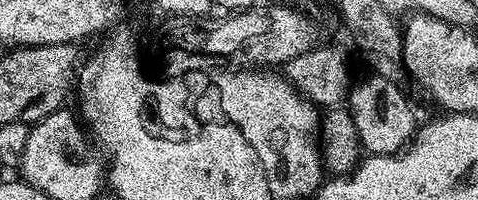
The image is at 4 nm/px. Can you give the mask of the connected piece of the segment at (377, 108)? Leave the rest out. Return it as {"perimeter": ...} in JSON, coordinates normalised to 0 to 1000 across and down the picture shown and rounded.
{"perimeter":[[[770,375],[732,440],[726,540],[743,615],[743,655],[755,700],[755,740],[766,770],[837,765],[864,695],[864,545],[839,455],[839,425],[814,385]]]}

